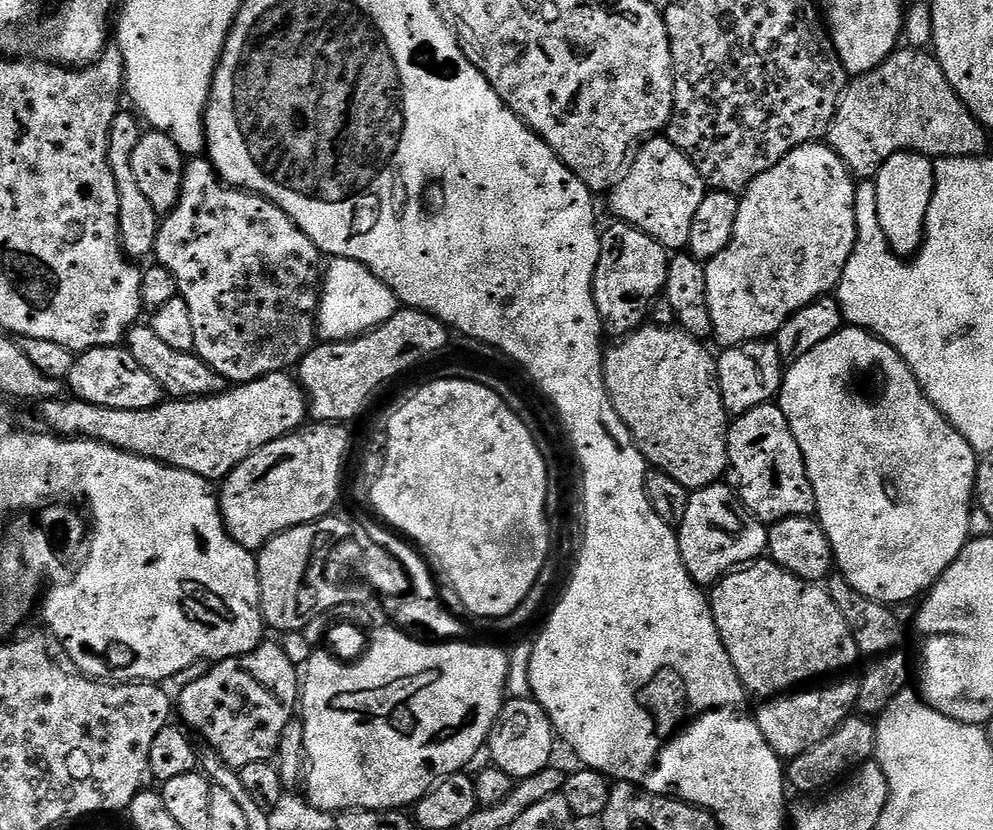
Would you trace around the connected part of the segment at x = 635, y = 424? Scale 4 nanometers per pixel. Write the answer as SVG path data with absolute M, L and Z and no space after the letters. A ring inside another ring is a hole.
M645 326L637 328L635 332L628 333L623 337L612 349L604 352L604 381L606 382L606 390L610 394L610 402L614 406L614 410L618 410L618 418L622 418L622 422L630 430L630 434L634 438L634 442L638 446L638 450L642 453L645 460L651 467L662 470L666 474L670 474L670 478L674 478L674 482L682 482L682 486L686 486L689 490L697 488L705 488L711 484L723 481L728 472L728 430L730 427L730 417L726 406L722 402L722 394L718 386L718 374L716 373L717 357L711 356L704 349L705 345L699 340L695 340L690 334L680 331L679 327L672 328L651 328Z

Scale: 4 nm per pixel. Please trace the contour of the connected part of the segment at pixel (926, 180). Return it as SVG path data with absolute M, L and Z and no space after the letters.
M899 152L886 158L874 181L878 196L878 222L889 249L901 258L915 256L924 241L926 214L930 210L930 198L936 189L935 163L917 152Z

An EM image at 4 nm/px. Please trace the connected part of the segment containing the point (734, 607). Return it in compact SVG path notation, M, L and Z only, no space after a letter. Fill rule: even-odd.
M761 558L755 564L737 568L735 572L729 572L727 576L717 580L710 592L710 603L714 622L718 626L718 634L726 646L726 654L730 654L730 662L734 662L734 670L738 670L738 678L742 682L745 692L755 701L756 721L766 742L776 751L777 756L791 758L818 746L818 742L822 742L830 734L834 734L834 730L838 730L842 721L853 715L860 689L860 676L858 675L858 669L862 664L860 651L850 634L850 626L846 626L846 618L842 618L842 610L838 610L838 606L834 606L834 598L830 598L827 587L790 574L785 568L775 564L771 558Z

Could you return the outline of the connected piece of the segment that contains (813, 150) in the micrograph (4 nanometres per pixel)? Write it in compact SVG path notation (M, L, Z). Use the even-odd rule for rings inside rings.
M817 142L804 144L801 148L796 148L790 154L786 154L786 158L782 158L782 162L778 162L778 166L774 166L770 170L766 170L766 174L754 178L752 185L744 189L739 197L738 222L734 222L734 238L730 238L730 246L726 250L722 250L722 254L718 254L718 258L709 260L706 264L706 290L710 302L712 336L720 343L720 346L732 348L735 344L746 343L747 340L757 341L761 338L775 337L778 329L798 310L835 293L856 241L856 186L857 181L842 162L840 155L827 143Z

